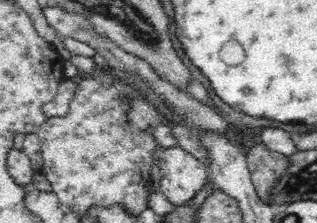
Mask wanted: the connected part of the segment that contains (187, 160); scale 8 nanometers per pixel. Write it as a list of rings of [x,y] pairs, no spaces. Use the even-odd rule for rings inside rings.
[[[180,146],[159,151],[159,190],[174,206],[188,203],[206,184],[205,164]]]

